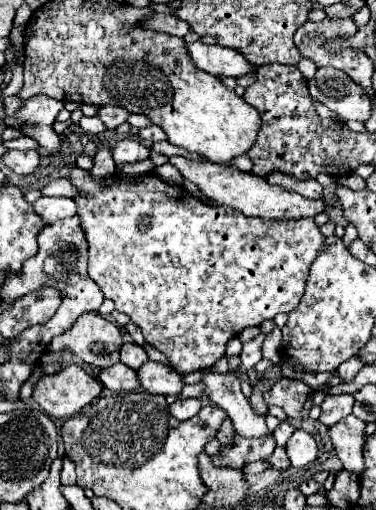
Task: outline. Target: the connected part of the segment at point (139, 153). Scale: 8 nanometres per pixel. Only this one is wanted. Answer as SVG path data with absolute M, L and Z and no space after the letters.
M119 140L117 146L113 148L113 160L115 164L125 164L125 162L141 162L151 156L149 148L145 148L137 140Z

